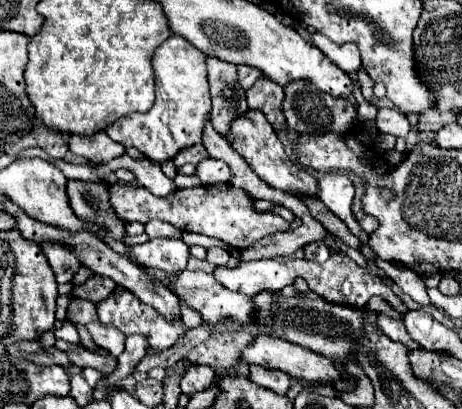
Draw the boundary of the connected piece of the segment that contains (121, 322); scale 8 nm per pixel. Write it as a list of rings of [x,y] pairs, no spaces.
[[[116,286],[114,292],[112,292],[106,300],[94,302],[94,304],[96,304],[96,314],[98,314],[98,320],[100,320],[102,326],[106,326],[106,328],[116,328],[116,330],[120,330],[124,336],[142,334],[154,353],[160,353],[162,349],[170,348],[182,338],[184,332],[186,332],[181,319],[173,323],[168,322],[158,310],[154,310],[152,306],[140,302],[132,292],[128,292],[128,290],[122,288],[122,286]]]

